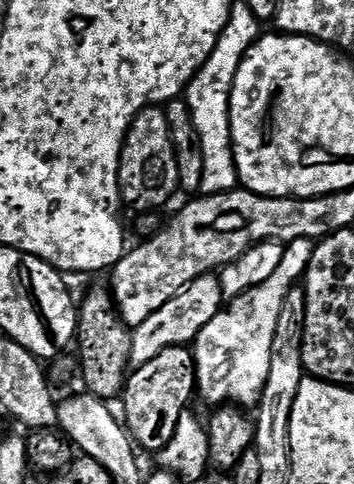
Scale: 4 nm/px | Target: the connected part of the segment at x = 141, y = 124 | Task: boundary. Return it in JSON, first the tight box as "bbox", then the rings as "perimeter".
{"bbox":[119,105,180,213],"perimeter":[[[148,105],[139,112],[127,130],[127,139],[123,142],[123,152],[119,162],[119,197],[135,213],[155,213],[163,207],[175,191],[180,190],[177,173],[175,146],[169,133],[169,121],[166,110],[159,105]]]}

